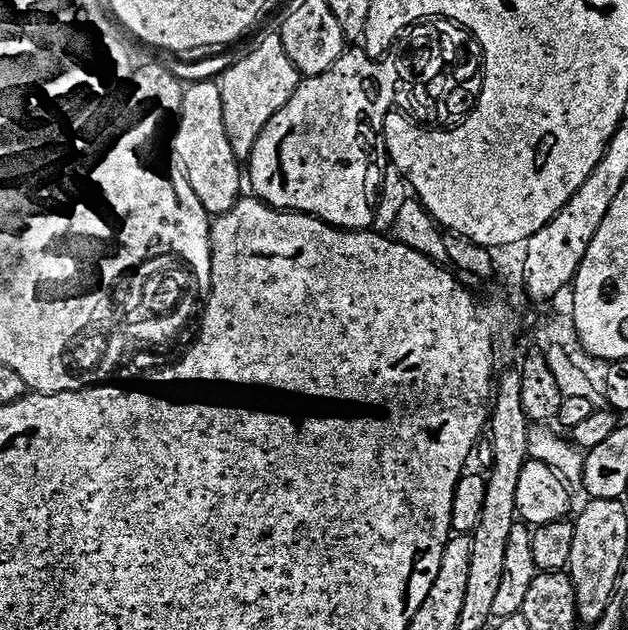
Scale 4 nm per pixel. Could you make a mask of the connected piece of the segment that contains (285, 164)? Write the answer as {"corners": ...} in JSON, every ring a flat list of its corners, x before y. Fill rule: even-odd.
{"corners":[[363,48,345,49,330,68,301,77,290,100,266,120,258,140,254,140,254,148,246,159,246,182,252,185,251,193,276,210,312,214,341,230,369,229,373,225,376,185,386,167,384,135,380,129,395,98,396,82,387,64,370,57]]}

